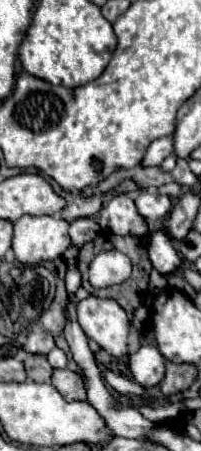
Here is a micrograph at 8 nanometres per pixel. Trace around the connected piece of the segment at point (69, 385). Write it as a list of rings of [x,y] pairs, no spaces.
[[[67,368],[63,370],[53,370],[51,376],[51,384],[55,386],[55,390],[67,400],[67,402],[75,402],[75,400],[85,400],[85,384],[83,378],[77,372],[71,372]]]

